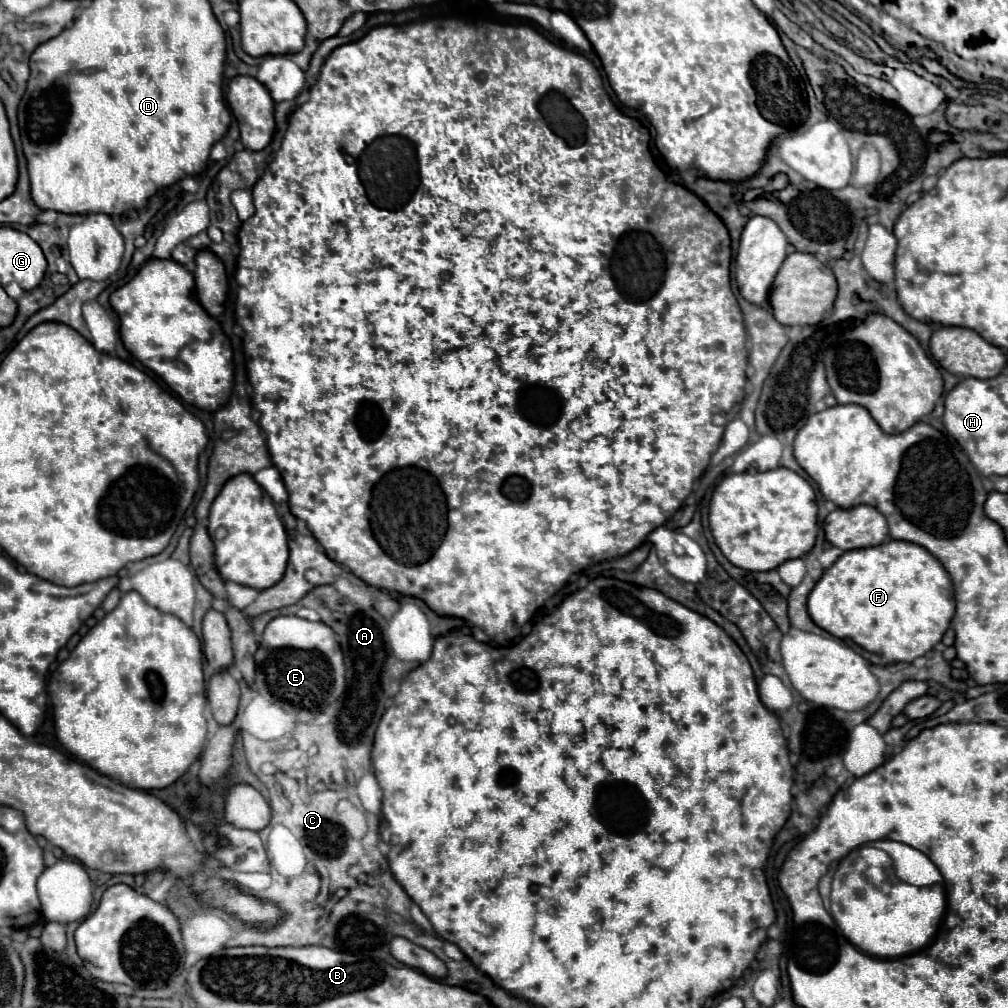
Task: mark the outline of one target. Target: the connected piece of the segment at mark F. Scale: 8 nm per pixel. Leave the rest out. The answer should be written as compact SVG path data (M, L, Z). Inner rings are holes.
M890 540L874 548L844 552L808 596L808 614L840 640L852 640L876 656L872 664L914 662L944 636L954 616L954 588L944 566L922 546Z

